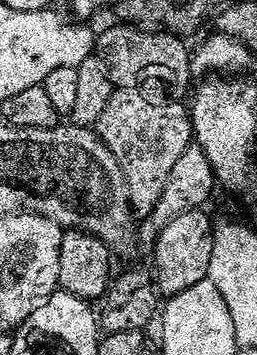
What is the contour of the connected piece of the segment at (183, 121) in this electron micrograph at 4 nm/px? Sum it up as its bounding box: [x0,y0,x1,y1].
[97,89,193,218]

